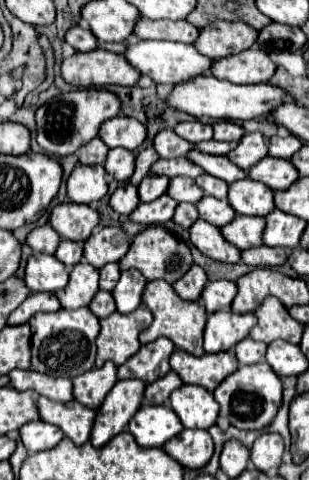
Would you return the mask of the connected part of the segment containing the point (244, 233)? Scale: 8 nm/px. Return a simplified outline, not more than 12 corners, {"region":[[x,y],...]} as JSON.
{"region":[[236,216],[222,234],[240,250],[262,246],[266,218]]}

